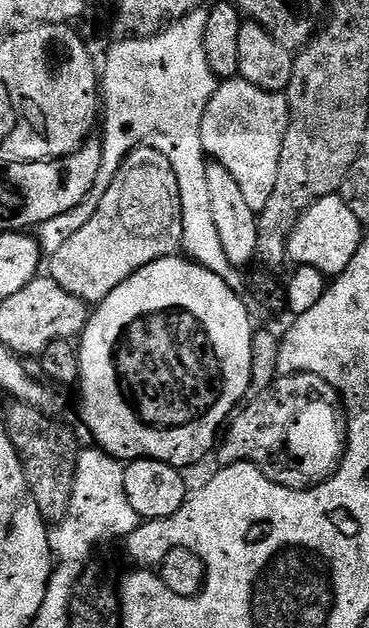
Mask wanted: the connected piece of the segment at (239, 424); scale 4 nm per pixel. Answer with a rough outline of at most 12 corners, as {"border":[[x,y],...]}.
{"border":[[317,373],[277,376],[217,445],[286,489],[339,468],[348,420]]}

